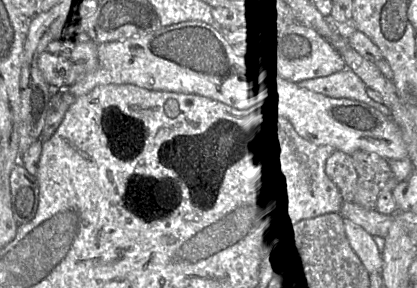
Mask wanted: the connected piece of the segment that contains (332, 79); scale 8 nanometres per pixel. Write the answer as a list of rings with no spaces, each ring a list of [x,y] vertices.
[[[349,68],[325,77],[302,80],[297,84],[329,97],[349,98],[366,103],[386,116],[390,116],[389,108],[385,104],[371,99],[366,93],[367,86],[363,80]]]

